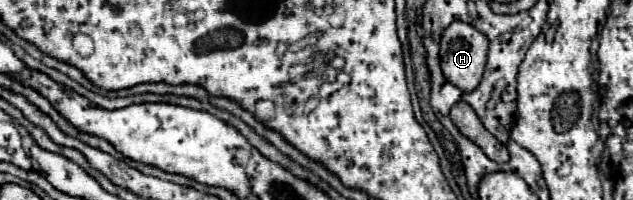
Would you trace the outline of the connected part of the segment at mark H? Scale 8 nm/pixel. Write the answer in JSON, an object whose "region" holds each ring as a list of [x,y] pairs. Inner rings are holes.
{"region":[[[454,21],[440,39],[440,59],[444,77],[462,89],[474,91],[482,79],[488,57],[488,39],[470,23]]]}

